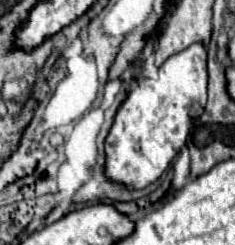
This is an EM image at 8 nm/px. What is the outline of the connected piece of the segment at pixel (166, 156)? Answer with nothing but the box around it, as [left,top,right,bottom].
[105,43,207,189]

